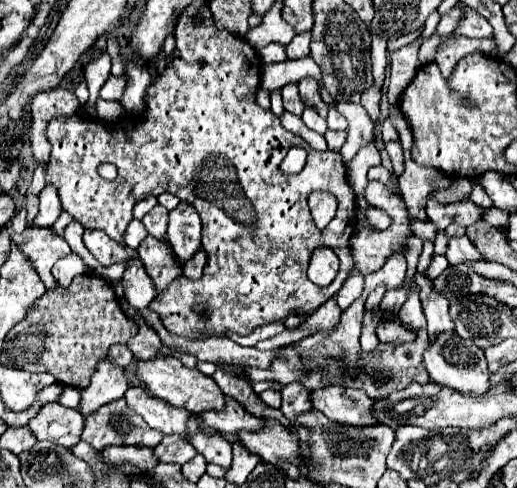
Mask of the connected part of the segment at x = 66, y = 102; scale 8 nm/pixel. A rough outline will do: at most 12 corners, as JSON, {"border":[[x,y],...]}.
{"border":[[70,89],[38,93],[32,101],[32,149],[38,163],[46,163],[46,127],[54,117],[80,111]]}

